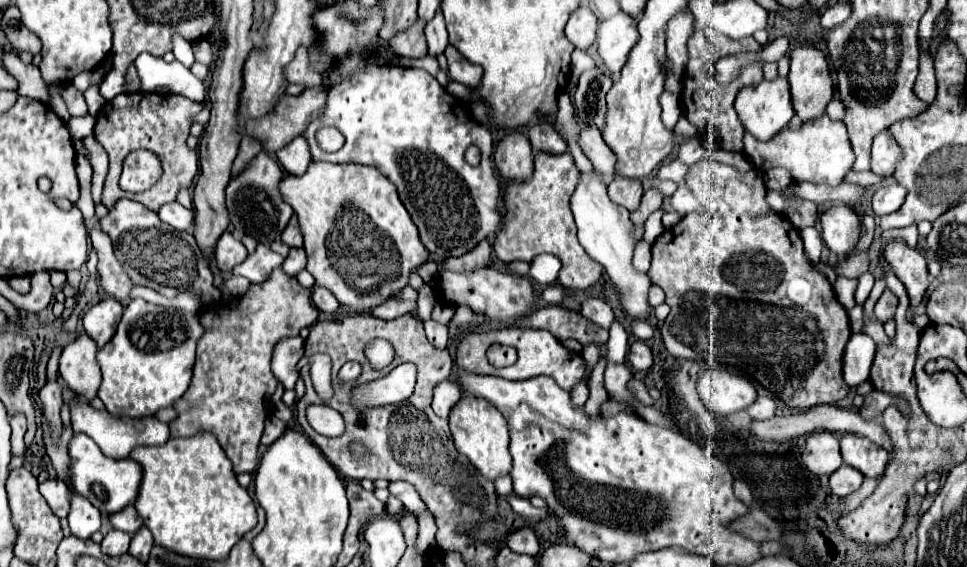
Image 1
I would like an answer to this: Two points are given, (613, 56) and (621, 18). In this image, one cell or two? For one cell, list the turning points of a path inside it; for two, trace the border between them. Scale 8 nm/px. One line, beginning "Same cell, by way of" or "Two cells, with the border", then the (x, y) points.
Same cell, by way of (621, 37)

